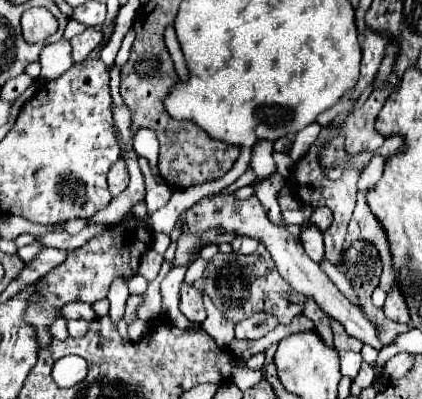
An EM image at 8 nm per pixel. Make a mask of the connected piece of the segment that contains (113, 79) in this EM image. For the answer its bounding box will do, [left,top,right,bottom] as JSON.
[109,64,123,104]

